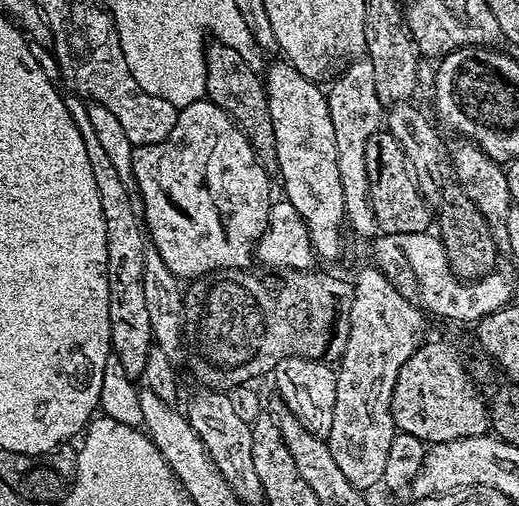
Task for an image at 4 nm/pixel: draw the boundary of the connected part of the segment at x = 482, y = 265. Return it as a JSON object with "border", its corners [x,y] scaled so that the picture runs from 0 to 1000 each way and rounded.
{"border":[[[877,362],[857,364],[852,393],[840,429],[844,466],[859,496],[867,532],[886,555],[908,559],[919,555],[956,530],[956,498],[960,486],[942,453],[942,443],[913,401],[900,391],[890,370]]]}

